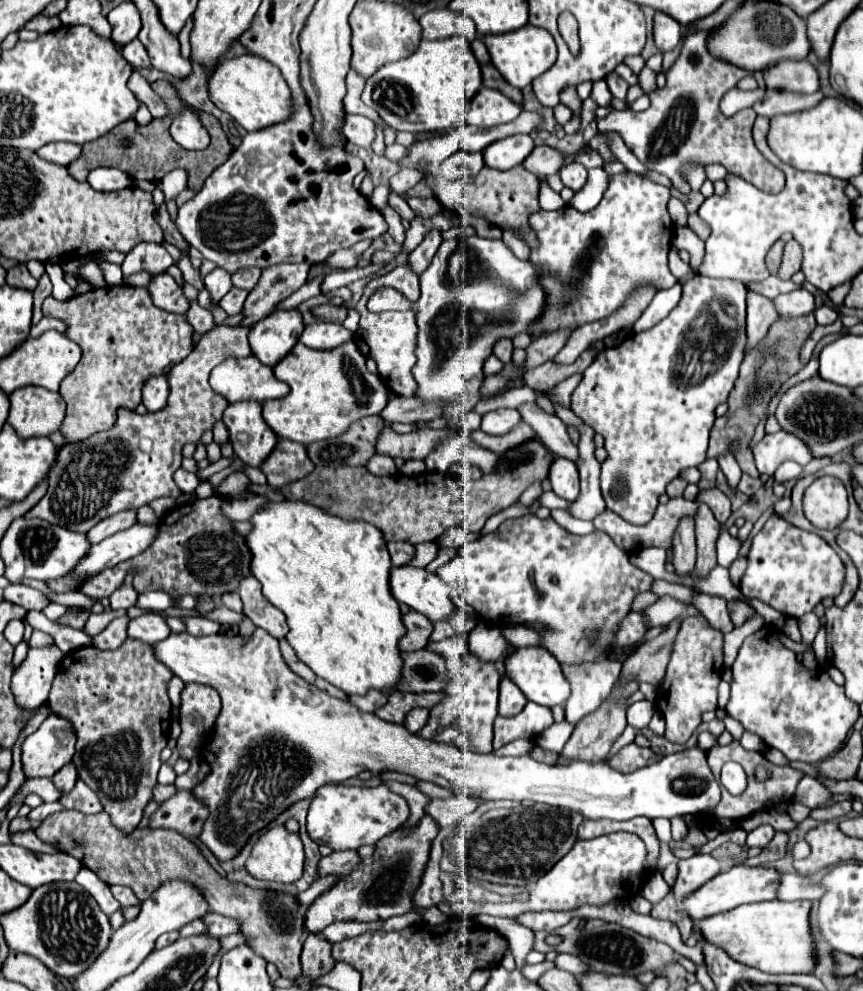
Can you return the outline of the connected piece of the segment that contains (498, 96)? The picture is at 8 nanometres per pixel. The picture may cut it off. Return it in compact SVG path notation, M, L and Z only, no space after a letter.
M481 87L479 93L471 99L467 123L475 127L493 127L493 125L515 121L519 113L521 107L515 101L511 101L497 89Z

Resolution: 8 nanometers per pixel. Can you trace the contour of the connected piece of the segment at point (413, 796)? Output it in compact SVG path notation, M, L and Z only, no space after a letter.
M383 780L382 784L388 786L390 790L404 797L410 808L410 817L403 825L405 829L415 827L419 819L425 814L425 806L430 801L430 798L423 794L417 786L411 786L398 781Z

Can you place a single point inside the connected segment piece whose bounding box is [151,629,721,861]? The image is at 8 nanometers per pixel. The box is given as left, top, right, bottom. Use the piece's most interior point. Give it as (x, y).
(278, 739)

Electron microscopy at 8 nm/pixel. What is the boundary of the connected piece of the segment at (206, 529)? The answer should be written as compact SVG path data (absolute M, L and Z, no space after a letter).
M211 495L207 499L175 507L167 517L163 517L157 537L147 551L119 563L115 569L107 569L107 573L101 573L95 581L87 581L81 591L97 599L109 597L125 581L129 571L135 571L133 587L137 593L157 589L167 591L173 597L185 593L211 593L213 597L221 597L227 591L237 591L239 581L249 575L251 553L247 553L243 537L233 531L231 521L219 513L219 505L221 497Z

